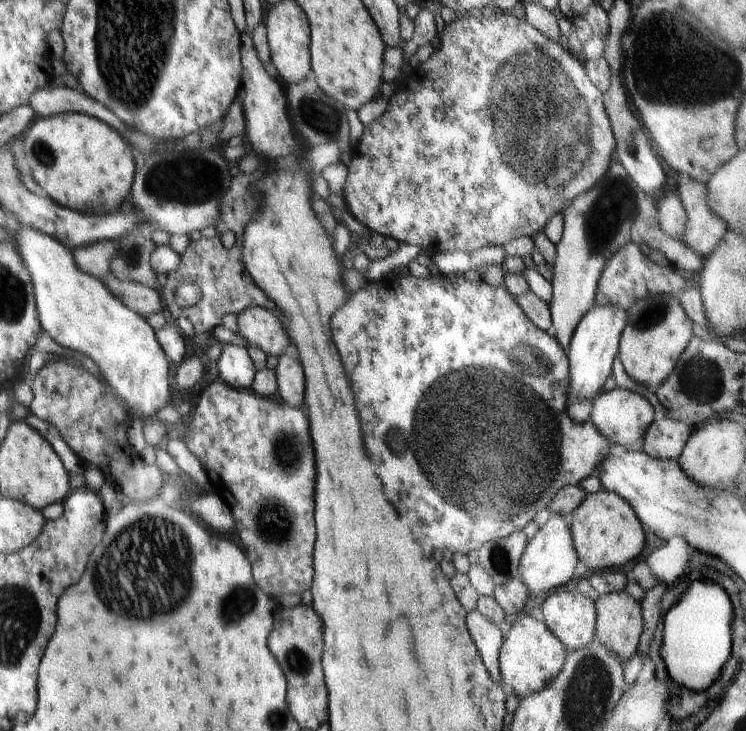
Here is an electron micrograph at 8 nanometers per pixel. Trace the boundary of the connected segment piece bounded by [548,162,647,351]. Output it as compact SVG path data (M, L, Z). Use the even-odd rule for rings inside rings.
M611 162L609 169L603 178L600 178L600 184L597 184L592 190L578 195L578 198L572 200L572 204L564 210L564 231L560 242L555 245L556 258L550 264L552 266L552 298L550 306L551 322L554 325L553 338L558 340L560 348L568 351L568 344L572 340L572 332L576 330L578 322L584 318L584 314L595 304L598 282L602 275L602 270L606 262L612 258L612 254L619 252L626 244L631 242L630 228L637 214L639 204L647 198L645 192L642 192L632 178L626 174L626 170L620 162Z

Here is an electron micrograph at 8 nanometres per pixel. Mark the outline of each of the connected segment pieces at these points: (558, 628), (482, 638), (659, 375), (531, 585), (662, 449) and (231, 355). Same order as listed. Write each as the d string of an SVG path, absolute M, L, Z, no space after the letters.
M558 590L558 592L548 594L548 598L546 598L541 607L548 628L562 642L566 654L588 646L596 638L595 601L592 598L588 598L586 594L582 594L578 590Z
M478 609L467 613L466 624L474 642L476 642L476 648L484 660L484 666L492 674L492 680L496 680L502 685L499 652L504 638L502 638L500 628L482 616Z
M648 294L640 300L636 300L634 306L627 311L626 326L624 326L618 342L620 362L631 379L640 385L645 384L650 390L654 391L664 382L664 378L670 374L670 370L674 370L674 364L676 364L680 354L684 352L693 337L692 320L684 312L679 300L676 300L670 294Z
M553 514L547 522L527 541L526 550L520 561L520 574L524 584L528 586L530 595L546 594L552 588L564 586L573 578L578 564L578 554L574 550L572 534L570 534L569 519L560 514Z
M664 417L652 420L644 432L642 449L645 454L655 458L679 459L692 427L684 420Z
M226 343L217 362L218 372L226 384L238 390L251 389L257 371L246 348Z

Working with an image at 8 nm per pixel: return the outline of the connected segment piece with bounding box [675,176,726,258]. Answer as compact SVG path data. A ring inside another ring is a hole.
M682 176L680 190L677 190L680 202L688 212L688 226L684 234L684 244L697 256L706 258L715 252L726 234L726 226L716 218L706 204L706 186L698 180L686 180Z

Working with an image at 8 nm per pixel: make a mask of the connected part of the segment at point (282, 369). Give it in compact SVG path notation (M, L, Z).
M282 354L275 369L278 394L292 408L300 408L304 402L304 370L296 356Z

